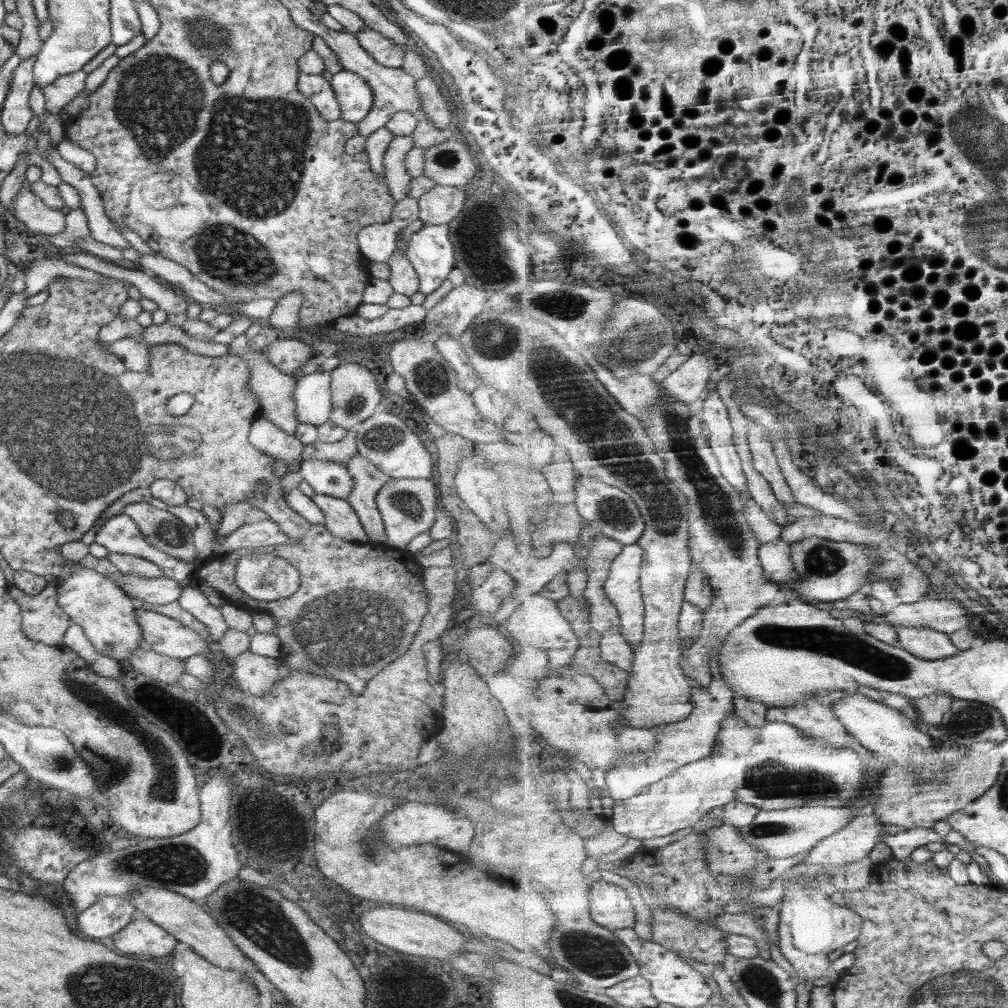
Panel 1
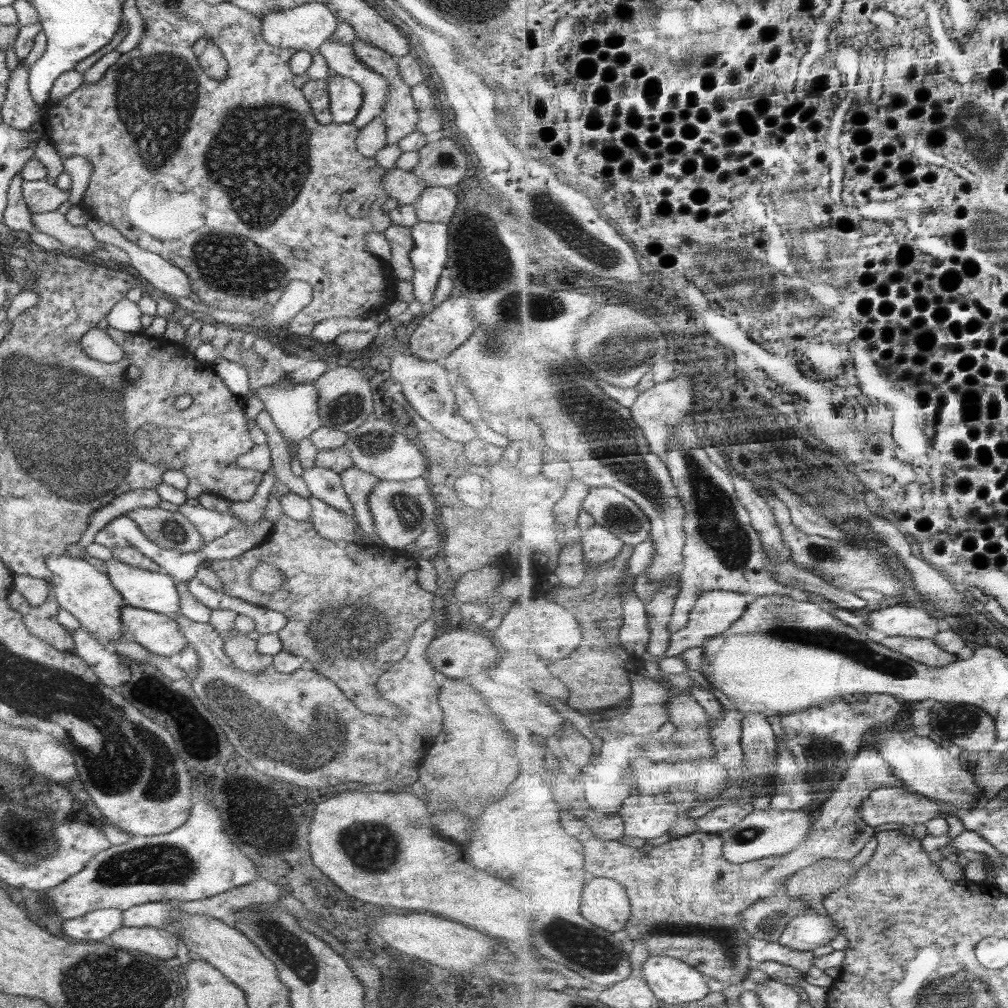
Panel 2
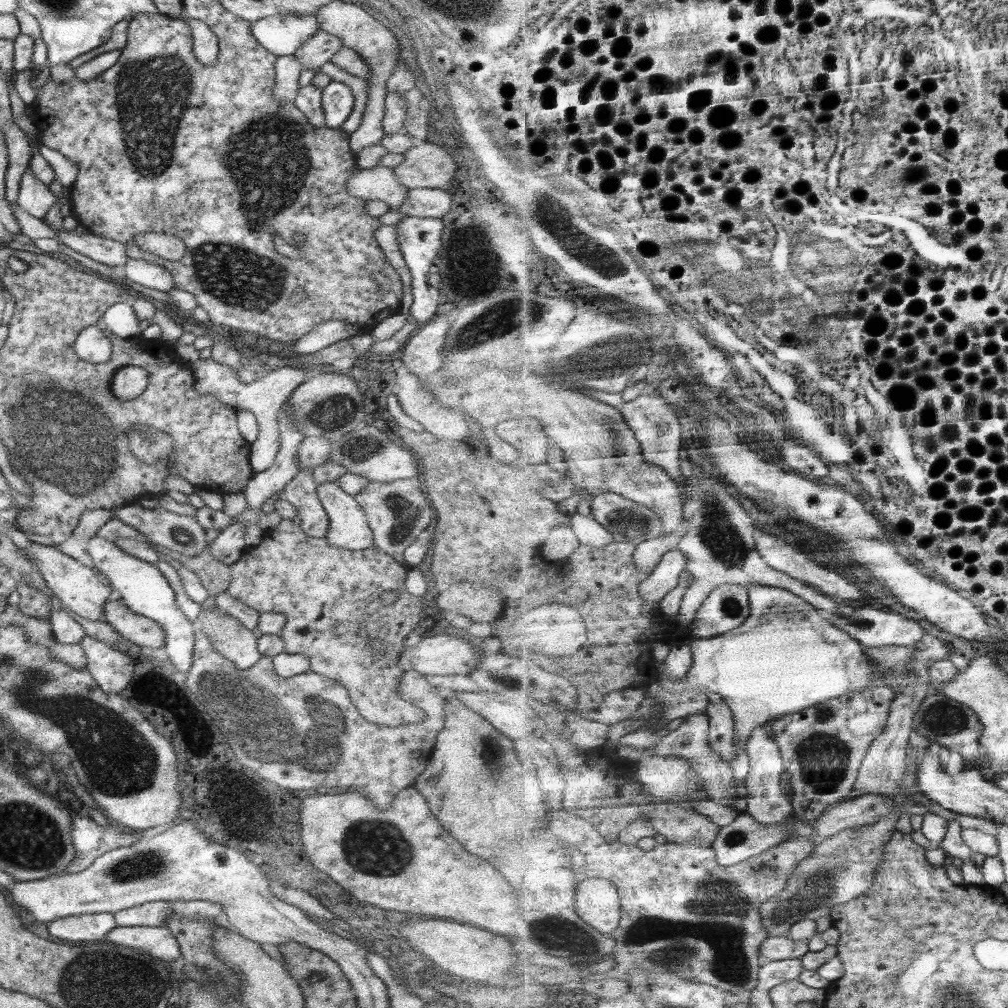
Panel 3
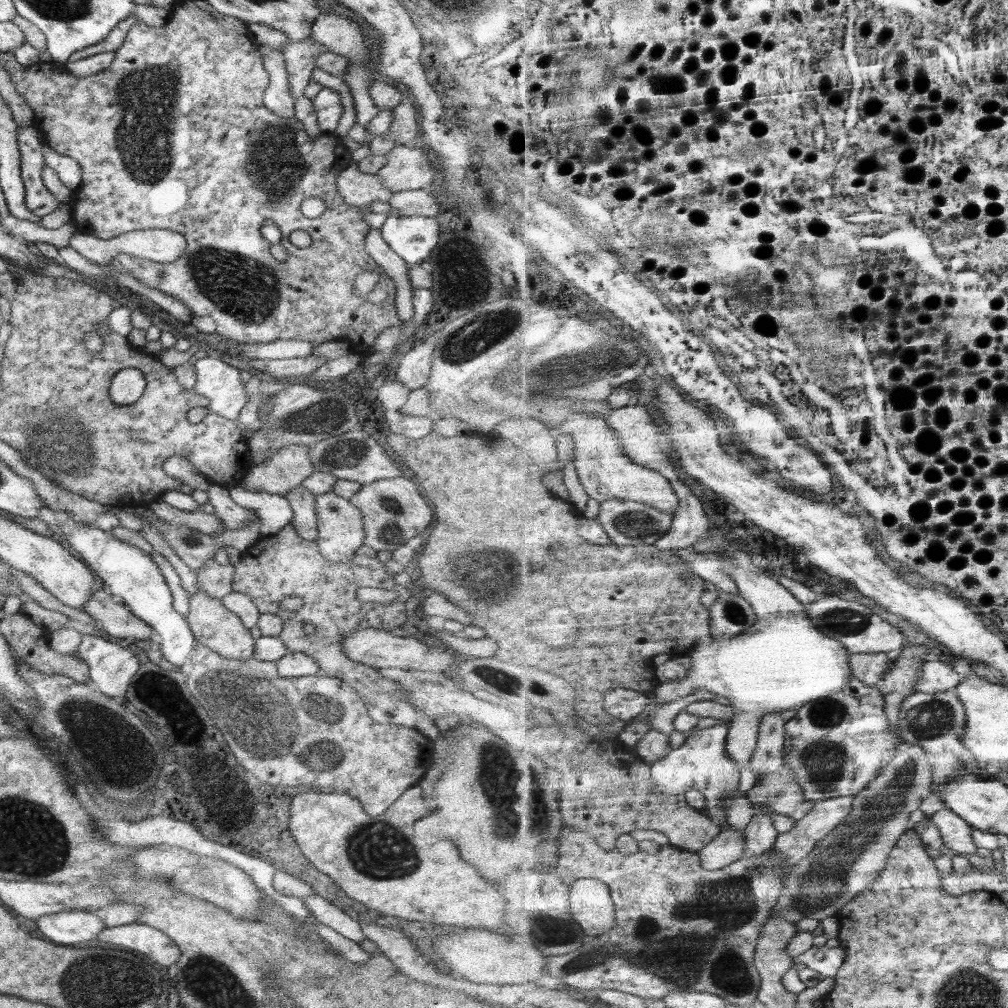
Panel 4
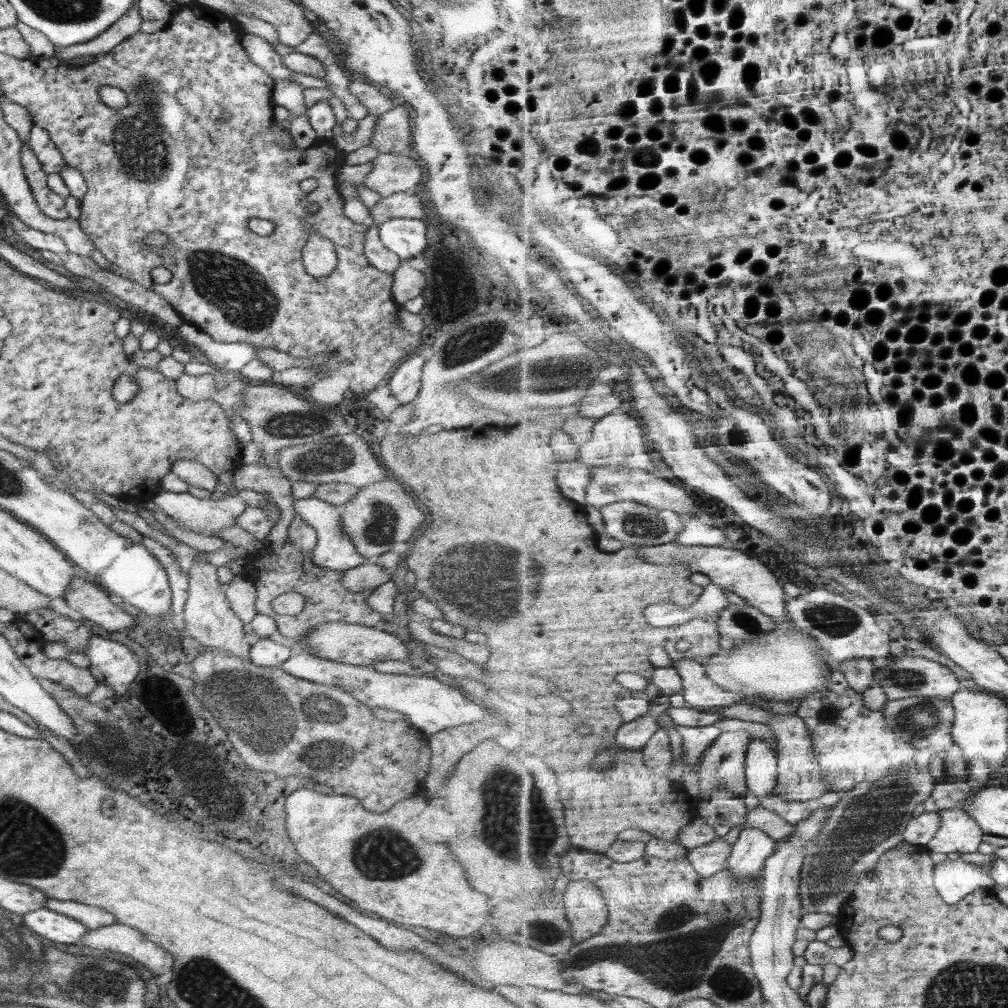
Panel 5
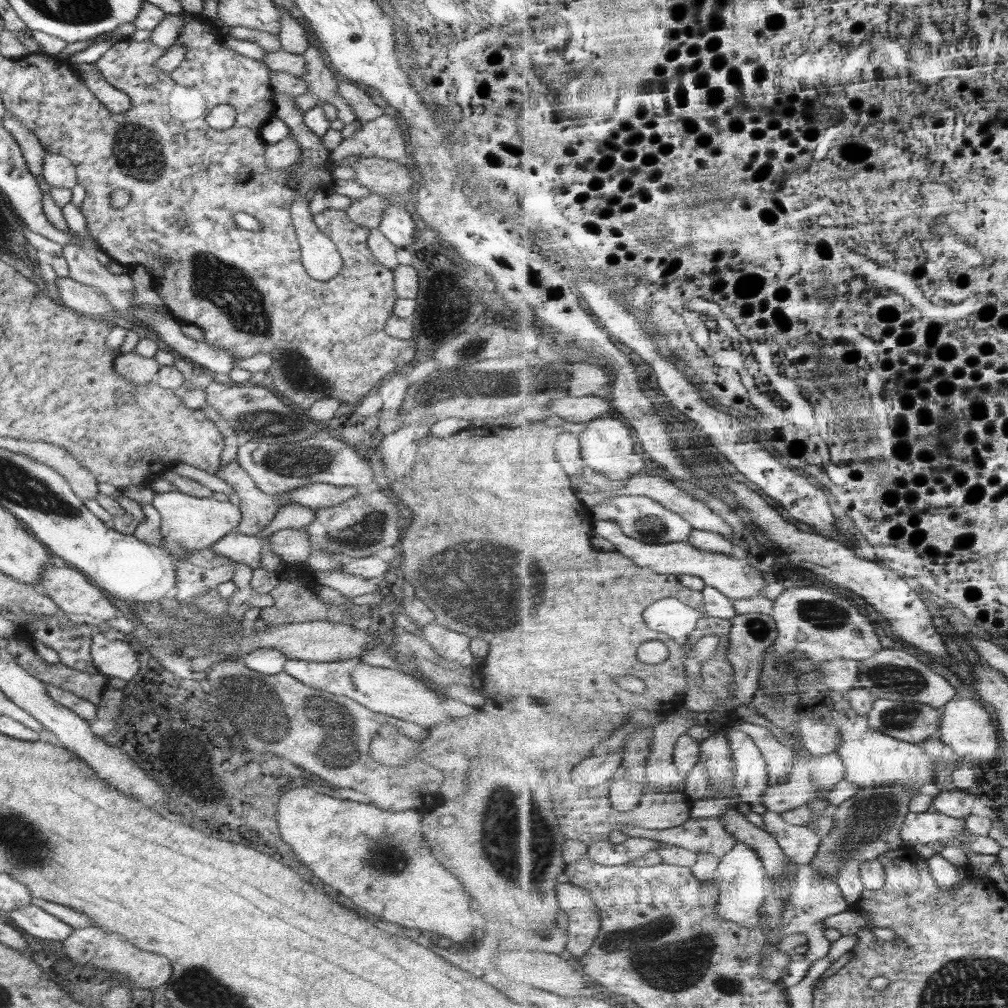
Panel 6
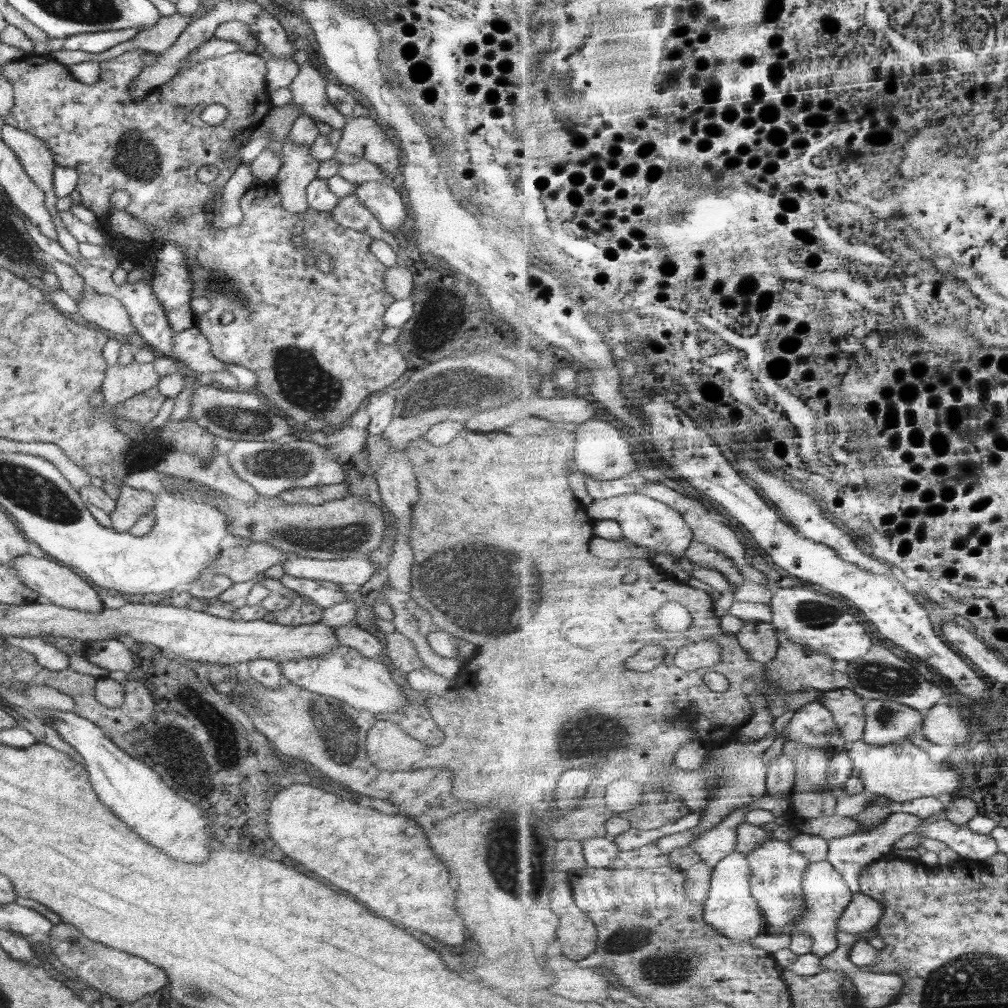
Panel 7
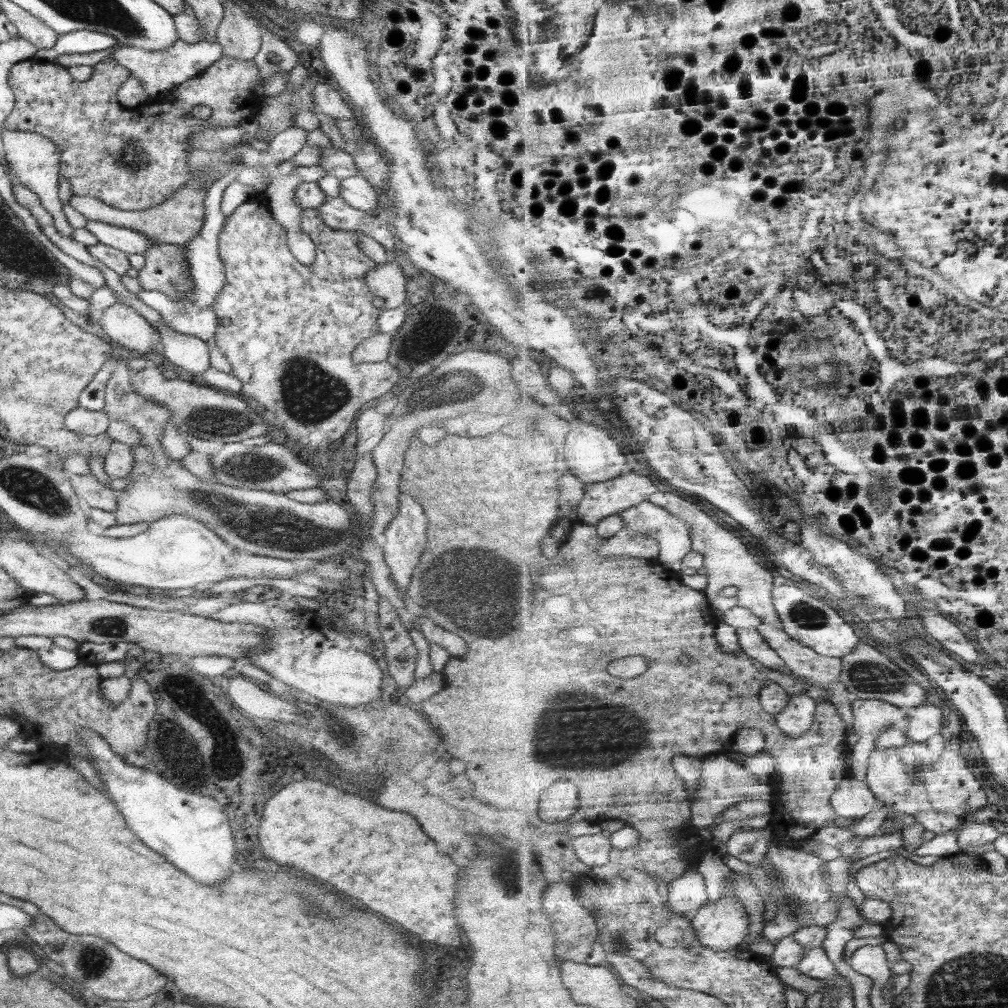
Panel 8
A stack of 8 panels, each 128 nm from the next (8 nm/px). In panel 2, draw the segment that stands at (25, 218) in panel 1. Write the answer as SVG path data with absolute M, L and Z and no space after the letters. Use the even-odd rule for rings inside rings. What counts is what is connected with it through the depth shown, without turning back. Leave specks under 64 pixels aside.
M53 210L52 212L32 212L32 222L35 228L49 234L62 244L74 246L74 249L84 252L102 252L101 243L93 237L87 225L72 226L67 218Z

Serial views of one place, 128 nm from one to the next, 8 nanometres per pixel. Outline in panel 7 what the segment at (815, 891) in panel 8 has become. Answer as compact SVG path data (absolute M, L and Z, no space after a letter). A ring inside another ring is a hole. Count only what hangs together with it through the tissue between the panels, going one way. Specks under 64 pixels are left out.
M769 838L762 847L752 851L748 857L752 869L752 894L758 899L760 906L765 910L768 927L772 932L793 935L795 926L797 926L797 920L805 912L807 898L804 891L804 878L811 867L811 860L805 854L794 850L789 842L782 842L782 840L776 840L775 838Z

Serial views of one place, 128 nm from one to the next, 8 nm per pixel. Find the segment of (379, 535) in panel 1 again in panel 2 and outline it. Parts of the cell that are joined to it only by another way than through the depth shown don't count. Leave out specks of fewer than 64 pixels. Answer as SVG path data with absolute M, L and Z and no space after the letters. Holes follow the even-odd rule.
M352 466L342 472L342 481L344 492L352 503L358 527L371 538L372 542L378 545L383 544L383 540L378 538L375 531L376 525L374 525L374 519L372 519L368 504L368 494L380 481L379 478Z

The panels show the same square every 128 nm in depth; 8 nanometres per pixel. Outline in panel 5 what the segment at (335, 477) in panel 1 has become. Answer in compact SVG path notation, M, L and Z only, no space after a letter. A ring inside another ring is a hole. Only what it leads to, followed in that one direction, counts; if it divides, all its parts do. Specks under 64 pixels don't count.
M316 497L298 498L295 499L293 509L302 521L306 522L309 526L316 529L317 543L313 548L313 561L324 568L330 570L349 571L356 568L369 560L363 557L350 540L350 537L343 530L344 523L342 523L342 514L340 511L341 506L324 502Z

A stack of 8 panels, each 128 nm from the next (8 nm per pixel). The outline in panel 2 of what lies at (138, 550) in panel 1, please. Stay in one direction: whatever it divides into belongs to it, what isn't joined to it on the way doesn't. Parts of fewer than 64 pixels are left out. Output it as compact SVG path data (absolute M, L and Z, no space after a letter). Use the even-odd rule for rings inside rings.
M128 514L114 518L108 525L104 526L102 530L96 533L95 541L98 544L107 546L110 550L113 548L136 548L159 564L162 568L162 572L169 574L174 580L188 583L190 580L195 578L198 567L205 560L230 560L236 556L240 556L242 553L253 550L256 551L262 544L263 540L266 540L268 536L271 536L271 530L273 524L263 519L260 522L250 524L248 523L245 528L235 528L230 532L227 532L220 538L211 540L206 543L199 551L190 551L187 553L180 552L176 549L169 549L158 546L155 542L152 542L136 525L134 520L130 519Z

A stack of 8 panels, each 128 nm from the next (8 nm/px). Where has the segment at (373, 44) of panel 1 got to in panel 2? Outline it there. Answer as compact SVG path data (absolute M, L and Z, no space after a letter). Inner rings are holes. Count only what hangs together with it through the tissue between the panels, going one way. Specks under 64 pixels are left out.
M356 38L351 42L354 54L357 54L358 60L364 63L364 66L371 68L374 72L381 74L389 82L389 91L387 92L387 101L383 106L381 119L385 124L386 142L388 145L397 144L401 138L406 137L417 130L418 113L411 95L411 88L404 84L399 73L399 66L396 58L389 52L370 44L367 40Z

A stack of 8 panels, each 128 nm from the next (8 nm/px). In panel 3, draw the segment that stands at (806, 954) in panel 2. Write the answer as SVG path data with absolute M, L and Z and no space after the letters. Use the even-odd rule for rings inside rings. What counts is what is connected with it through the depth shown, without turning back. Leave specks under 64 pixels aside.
M788 935L770 936L761 948L763 961L802 959L810 952L810 939L794 940Z

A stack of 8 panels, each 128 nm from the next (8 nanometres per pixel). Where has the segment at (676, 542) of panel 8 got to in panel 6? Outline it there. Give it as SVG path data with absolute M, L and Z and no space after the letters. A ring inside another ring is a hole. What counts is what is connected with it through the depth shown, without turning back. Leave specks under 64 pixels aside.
M617 496L596 505L592 511L599 521L616 521L628 536L637 538L646 544L687 542L695 529L687 518L649 496Z

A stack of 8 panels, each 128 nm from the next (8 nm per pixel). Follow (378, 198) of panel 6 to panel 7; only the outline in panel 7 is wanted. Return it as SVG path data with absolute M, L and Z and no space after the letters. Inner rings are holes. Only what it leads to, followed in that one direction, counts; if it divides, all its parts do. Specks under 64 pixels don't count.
M354 194L342 197L339 203L331 210L331 215L344 228L365 232L368 236L371 236L372 240L386 240L388 247L394 246L390 233L383 229L379 219Z

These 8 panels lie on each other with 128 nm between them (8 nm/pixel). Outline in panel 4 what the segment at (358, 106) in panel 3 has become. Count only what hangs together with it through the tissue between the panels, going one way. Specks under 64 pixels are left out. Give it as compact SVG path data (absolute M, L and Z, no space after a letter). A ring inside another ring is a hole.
M314 67L311 74L311 81L321 84L324 88L331 88L332 90L339 92L339 99L343 106L343 111L338 126L332 132L332 135L348 141L348 131L354 126L354 123L357 122L357 120L351 90L343 81L343 77L328 74L326 70Z

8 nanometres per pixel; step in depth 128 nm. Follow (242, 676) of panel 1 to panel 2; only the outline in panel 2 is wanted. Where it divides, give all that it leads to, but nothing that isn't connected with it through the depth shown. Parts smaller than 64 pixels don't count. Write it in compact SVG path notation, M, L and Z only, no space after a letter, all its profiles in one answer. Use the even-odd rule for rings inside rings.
M232 629L233 635L223 641L223 649L234 666L251 673L257 673L273 666L273 655L259 653L254 639Z

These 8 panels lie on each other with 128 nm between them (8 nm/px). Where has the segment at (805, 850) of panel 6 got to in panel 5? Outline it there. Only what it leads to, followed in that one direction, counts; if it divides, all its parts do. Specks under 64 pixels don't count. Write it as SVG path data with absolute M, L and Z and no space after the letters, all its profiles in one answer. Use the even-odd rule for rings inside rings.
M758 808L748 810L748 819L746 819L746 825L736 827L731 834L728 834L728 841L736 844L741 837L741 834L750 827L766 831L768 835L772 836L772 838L775 838L776 841L778 841L778 844L790 840L794 836L794 833L796 833L796 825L784 820L784 818L776 814L774 810Z

